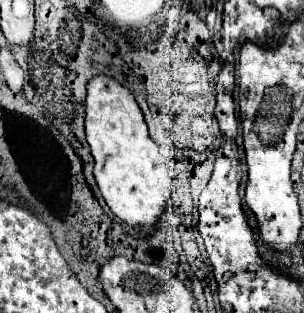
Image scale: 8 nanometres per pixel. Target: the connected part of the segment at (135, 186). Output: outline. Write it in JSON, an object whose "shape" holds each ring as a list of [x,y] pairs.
{"shape":[[[93,77],[87,83],[85,135],[95,159],[95,181],[109,209],[129,227],[155,227],[169,207],[173,175],[165,167],[157,143],[149,137],[131,91],[111,77]]]}

